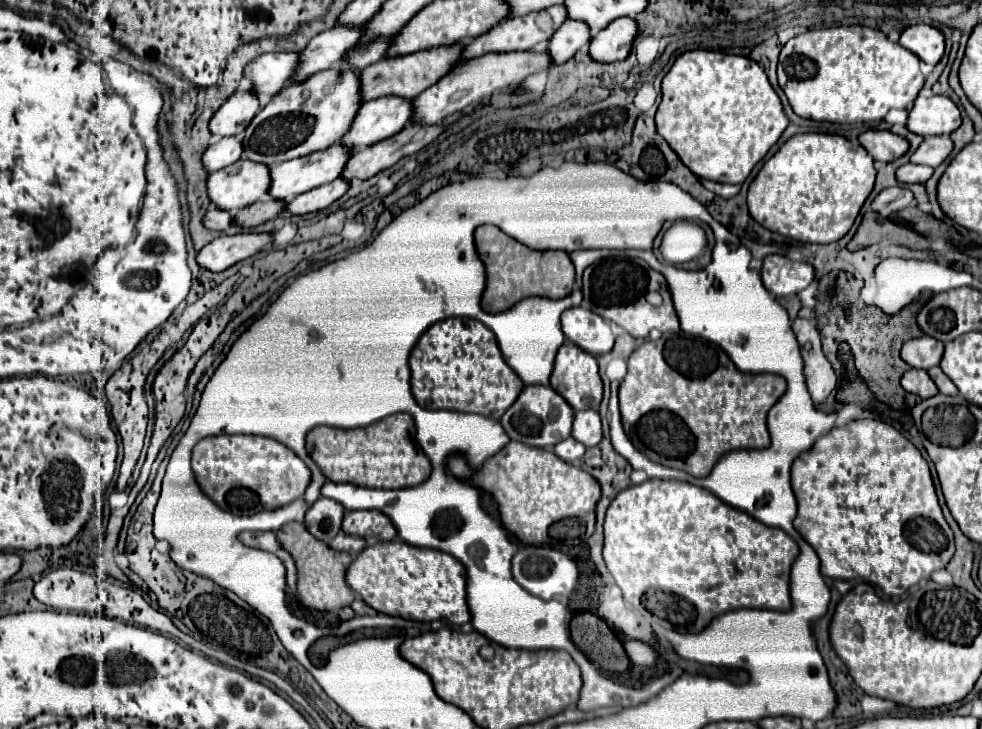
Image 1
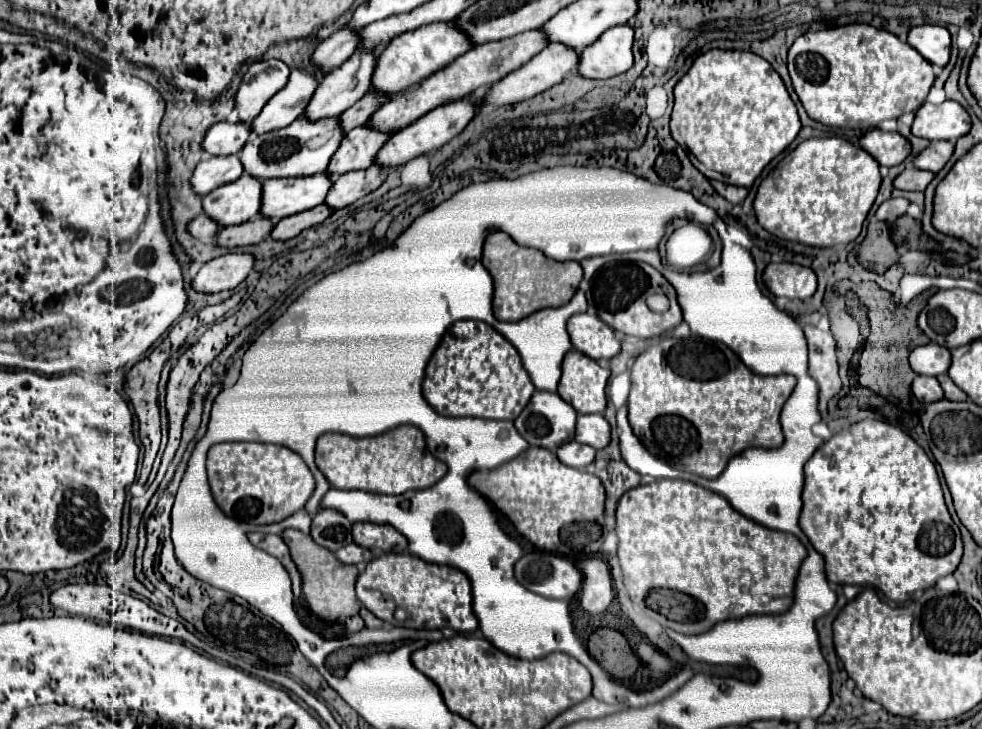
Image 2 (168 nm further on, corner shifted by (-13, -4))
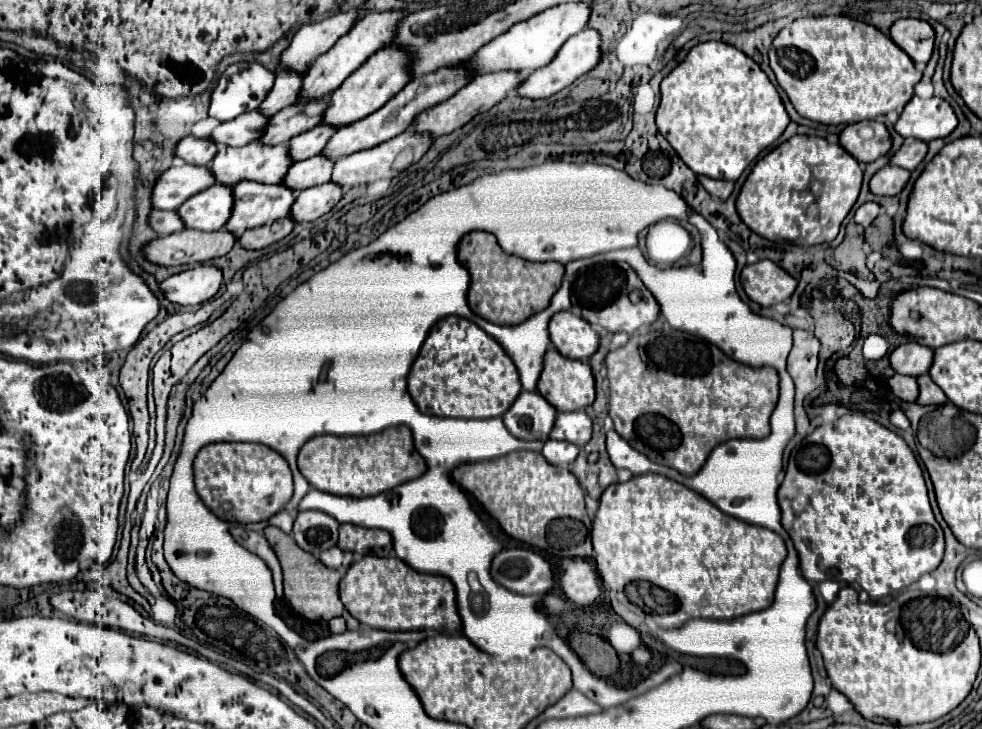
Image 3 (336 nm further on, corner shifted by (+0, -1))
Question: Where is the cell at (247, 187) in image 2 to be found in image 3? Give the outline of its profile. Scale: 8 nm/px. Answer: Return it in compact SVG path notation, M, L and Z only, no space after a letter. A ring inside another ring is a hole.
M214 184L202 194L194 194L176 212L184 222L184 228L194 228L202 232L222 230L232 212L232 188Z

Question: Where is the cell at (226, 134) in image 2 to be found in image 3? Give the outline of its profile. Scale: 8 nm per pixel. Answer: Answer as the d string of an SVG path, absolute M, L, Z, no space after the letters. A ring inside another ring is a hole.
M186 136L182 142L176 144L174 156L192 166L208 166L216 156L216 144L206 138Z

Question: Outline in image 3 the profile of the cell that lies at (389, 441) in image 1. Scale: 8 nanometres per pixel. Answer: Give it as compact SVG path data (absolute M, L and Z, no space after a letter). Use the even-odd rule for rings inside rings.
M396 426L368 436L314 436L302 446L298 468L308 484L320 492L366 498L422 476L426 462L416 452L410 430Z

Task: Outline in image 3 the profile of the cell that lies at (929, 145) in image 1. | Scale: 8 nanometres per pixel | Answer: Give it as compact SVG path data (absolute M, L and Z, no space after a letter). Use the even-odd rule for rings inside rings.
M912 138L906 144L902 144L900 150L896 150L892 154L890 164L892 166L900 166L900 168L912 172L922 162L922 158L926 156L926 152L928 152L928 144L926 142L918 142L916 138Z

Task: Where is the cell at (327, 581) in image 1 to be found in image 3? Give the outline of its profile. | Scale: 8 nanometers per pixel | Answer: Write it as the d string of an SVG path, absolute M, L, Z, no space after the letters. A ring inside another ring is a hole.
M266 526L264 528L264 536L270 542L272 550L276 552L280 566L282 566L282 574L284 574L284 598L290 602L290 606L304 618L312 620L312 622L328 622L336 616L342 616L344 606L338 598L338 582L340 582L340 572L326 568L320 560L316 560L312 554L300 550L300 546L296 546L294 538L284 534L280 528L276 526Z

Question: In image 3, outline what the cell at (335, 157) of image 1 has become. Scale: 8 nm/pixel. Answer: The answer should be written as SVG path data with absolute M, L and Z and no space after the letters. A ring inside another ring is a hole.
M238 182L232 188L234 204L226 230L240 236L248 228L258 228L288 216L294 202L292 190L284 184L260 186L258 182Z

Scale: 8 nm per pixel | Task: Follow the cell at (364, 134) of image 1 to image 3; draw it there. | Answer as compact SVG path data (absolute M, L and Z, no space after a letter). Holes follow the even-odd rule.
M316 154L316 158L292 164L282 182L290 190L306 190L330 182L330 176L332 176L332 162Z

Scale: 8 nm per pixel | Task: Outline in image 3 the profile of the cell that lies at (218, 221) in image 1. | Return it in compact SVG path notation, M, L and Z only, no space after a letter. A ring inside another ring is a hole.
M152 210L148 216L148 222L152 226L152 230L156 230L158 236L166 236L166 234L174 234L176 230L182 230L184 224L180 224L178 214L172 212L164 212L164 210Z

